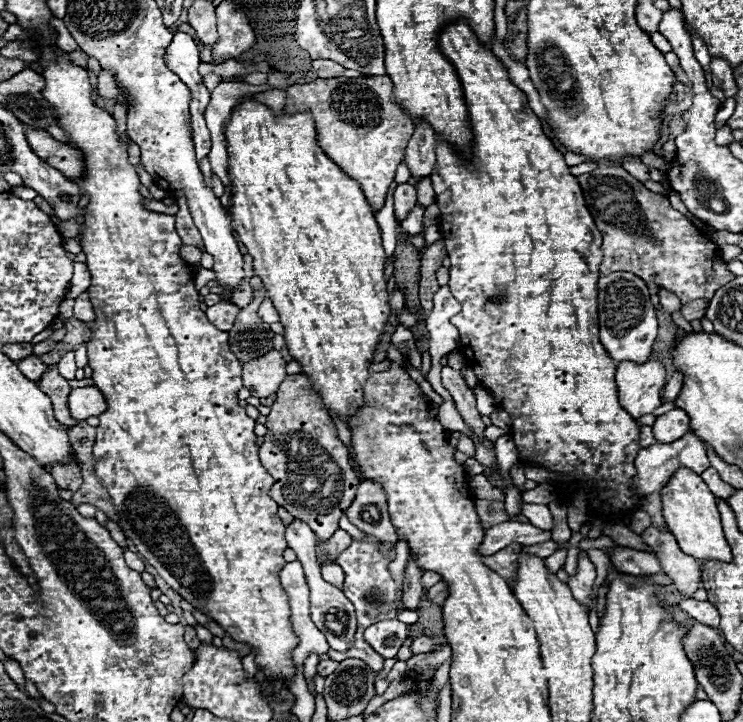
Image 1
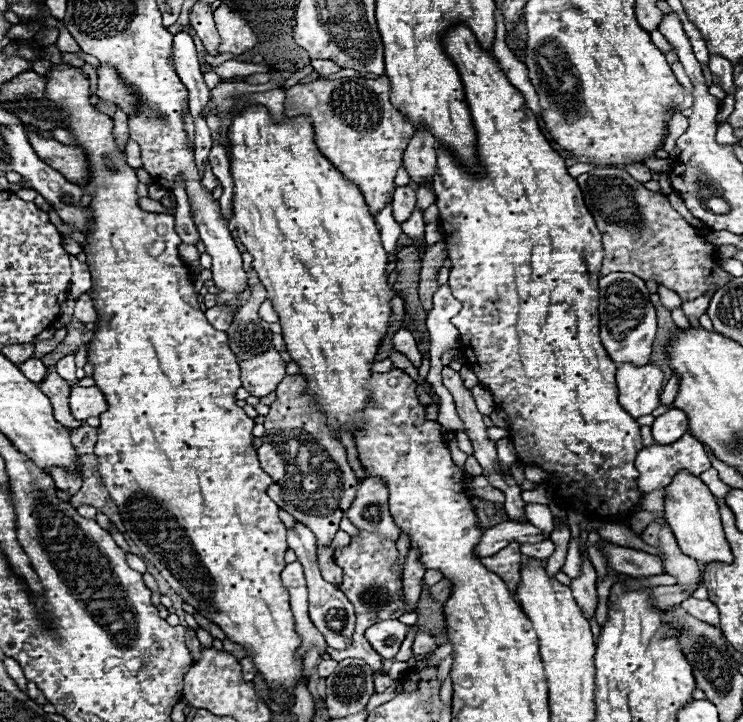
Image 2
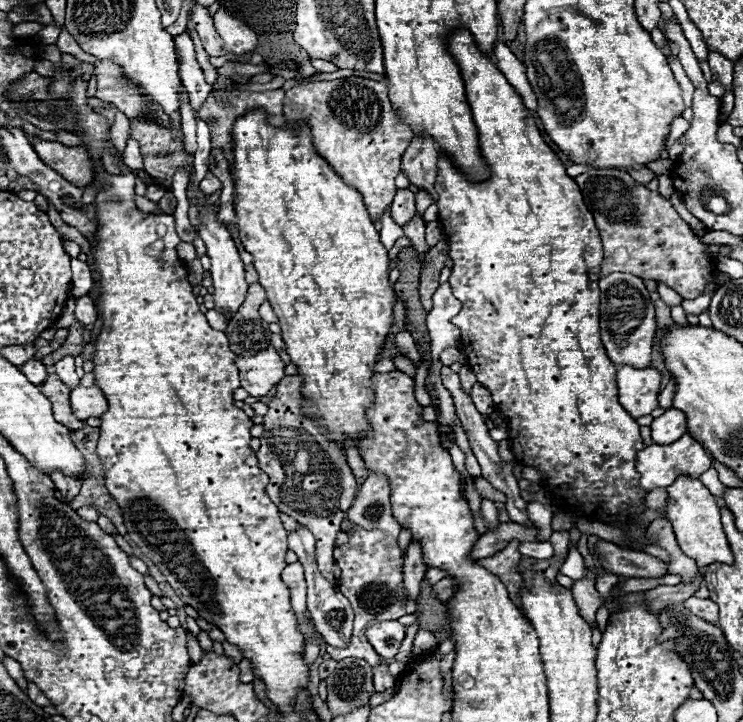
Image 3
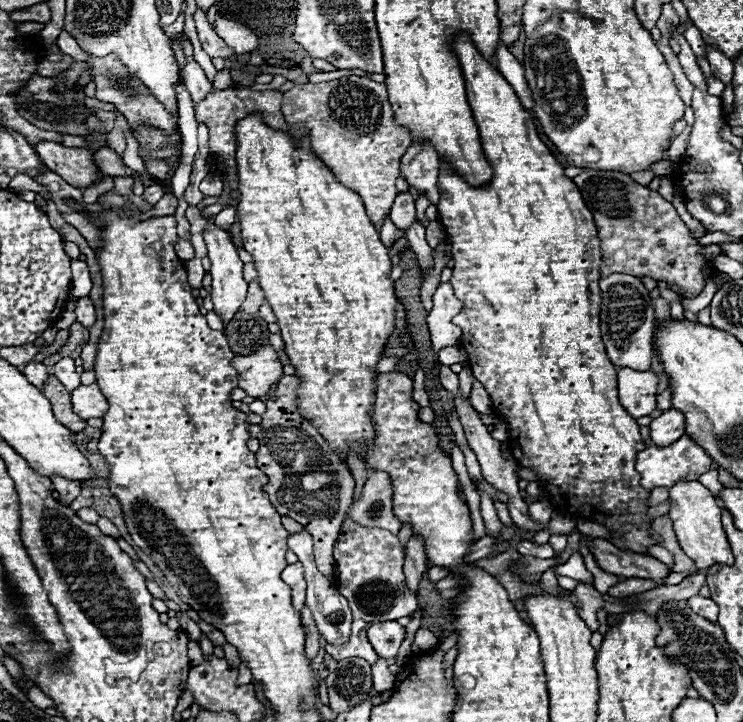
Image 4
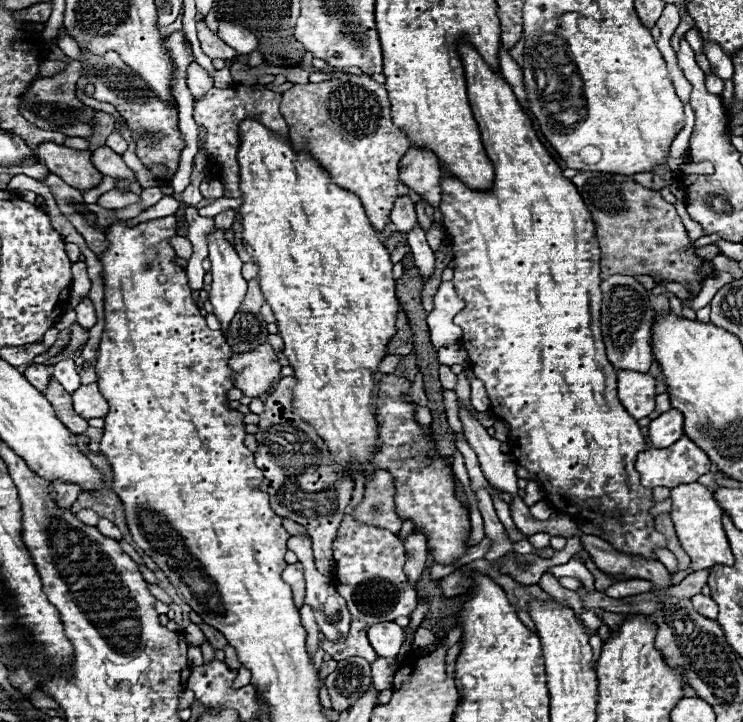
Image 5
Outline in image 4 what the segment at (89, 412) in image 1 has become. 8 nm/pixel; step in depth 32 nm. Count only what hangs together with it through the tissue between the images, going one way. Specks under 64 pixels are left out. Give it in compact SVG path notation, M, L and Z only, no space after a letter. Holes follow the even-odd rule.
M96 384L78 386L72 392L72 406L74 406L74 412L84 420L102 418L108 412L108 402Z

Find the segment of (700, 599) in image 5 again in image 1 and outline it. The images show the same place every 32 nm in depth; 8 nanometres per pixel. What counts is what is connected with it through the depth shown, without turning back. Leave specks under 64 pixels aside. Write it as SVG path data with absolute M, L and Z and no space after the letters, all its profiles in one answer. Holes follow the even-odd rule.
M686 598L680 602L680 608L684 612L688 612L692 618L700 620L702 624L708 624L712 628L718 628L718 622L720 622L720 616L718 616L718 610L714 608L714 604L710 604L708 600L694 600L694 598Z

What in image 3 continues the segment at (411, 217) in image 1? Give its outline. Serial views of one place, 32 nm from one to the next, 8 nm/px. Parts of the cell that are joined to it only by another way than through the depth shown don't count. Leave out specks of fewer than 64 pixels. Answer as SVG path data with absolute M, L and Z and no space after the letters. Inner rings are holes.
M418 214L412 218L410 224L404 226L404 234L412 240L412 248L418 252L418 258L420 258L420 262L424 264L430 246L424 242L424 222L420 220Z

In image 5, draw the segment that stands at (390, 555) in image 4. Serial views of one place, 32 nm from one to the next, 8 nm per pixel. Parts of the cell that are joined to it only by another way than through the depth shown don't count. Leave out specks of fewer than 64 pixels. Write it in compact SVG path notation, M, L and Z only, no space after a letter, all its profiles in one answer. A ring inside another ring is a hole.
M346 514L338 528L336 540L332 542L332 550L334 550L334 562L336 562L334 584L348 604L352 622L350 622L350 632L342 642L332 642L324 638L322 648L334 660L360 656L360 658L366 658L368 662L374 662L378 654L374 652L374 648L370 648L366 640L368 628L376 622L408 616L410 610L414 610L418 600L416 588L408 582L404 574L404 562L406 562L404 544L396 534L386 532L382 528L366 526L358 522L352 514Z

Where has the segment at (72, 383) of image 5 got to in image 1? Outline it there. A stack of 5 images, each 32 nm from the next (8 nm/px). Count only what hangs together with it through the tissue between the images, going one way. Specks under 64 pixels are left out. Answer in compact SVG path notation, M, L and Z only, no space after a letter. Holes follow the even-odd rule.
M68 352L58 364L56 364L60 376L64 376L66 380L74 380L74 372L76 372L76 364L74 364L74 352Z

